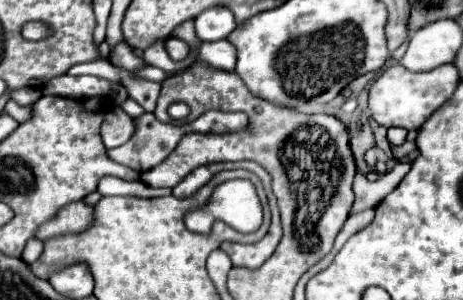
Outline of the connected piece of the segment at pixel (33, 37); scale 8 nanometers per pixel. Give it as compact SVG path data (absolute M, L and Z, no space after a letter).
M27 23L23 27L23 37L27 41L43 41L51 35L51 27L45 23Z

